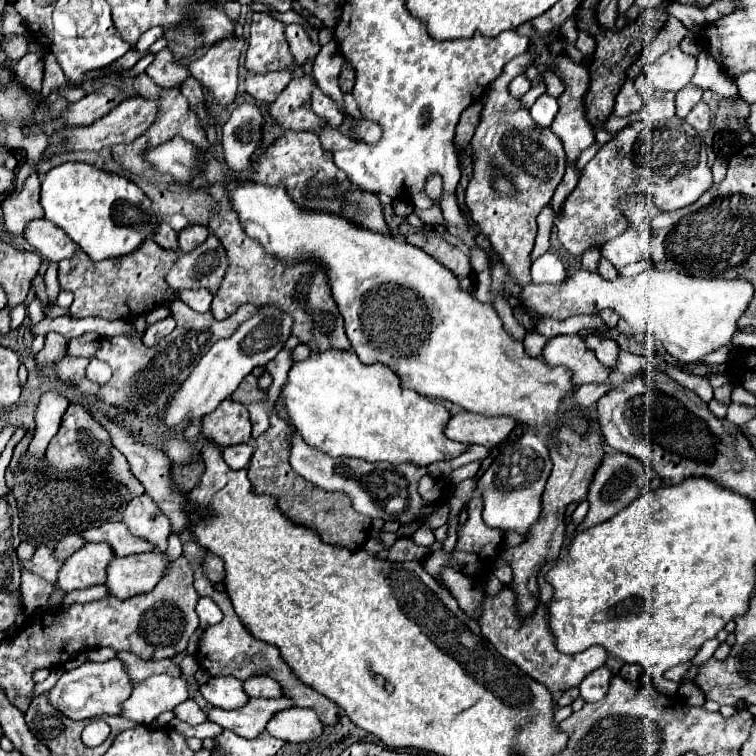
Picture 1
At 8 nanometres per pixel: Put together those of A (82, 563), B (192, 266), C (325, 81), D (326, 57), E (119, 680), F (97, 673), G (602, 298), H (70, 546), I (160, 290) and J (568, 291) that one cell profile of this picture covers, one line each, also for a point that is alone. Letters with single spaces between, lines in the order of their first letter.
A
B
C D
E F
G J
H
I

